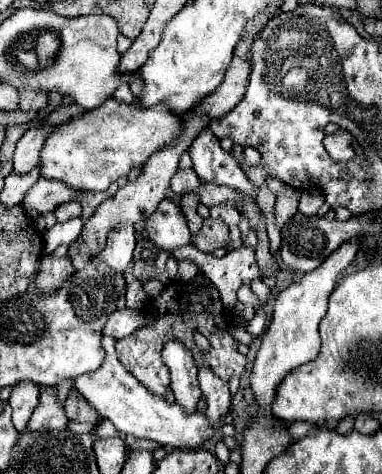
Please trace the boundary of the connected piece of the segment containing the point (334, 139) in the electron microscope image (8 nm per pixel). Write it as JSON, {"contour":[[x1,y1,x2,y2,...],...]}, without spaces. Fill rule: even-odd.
{"contour":[[341,130,341,132,333,134,333,136,325,136,323,144,325,144,325,150,329,152,329,156,333,160,347,162,347,160,351,160,355,156,355,152,351,148,351,140,353,140,351,134,345,132,345,130]]}

